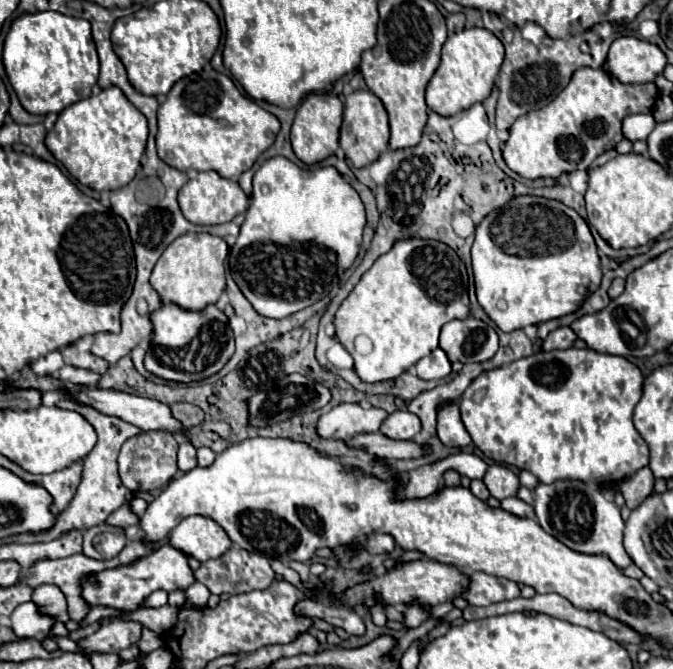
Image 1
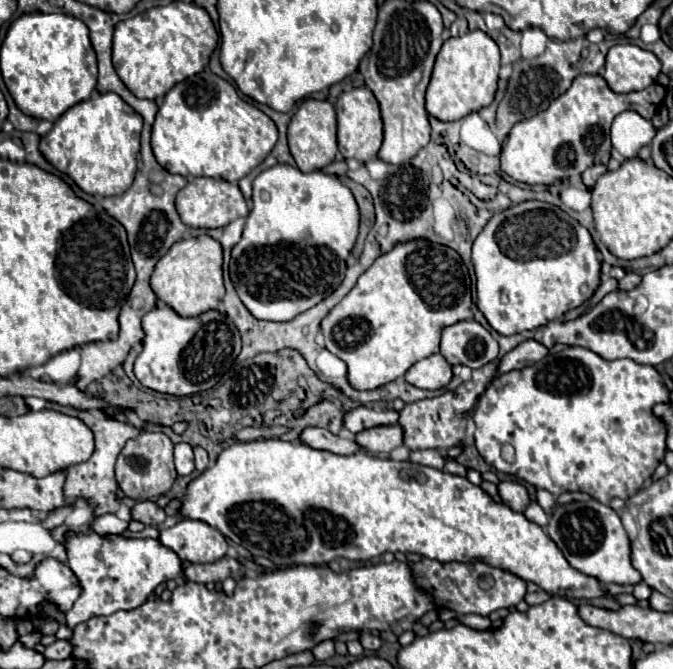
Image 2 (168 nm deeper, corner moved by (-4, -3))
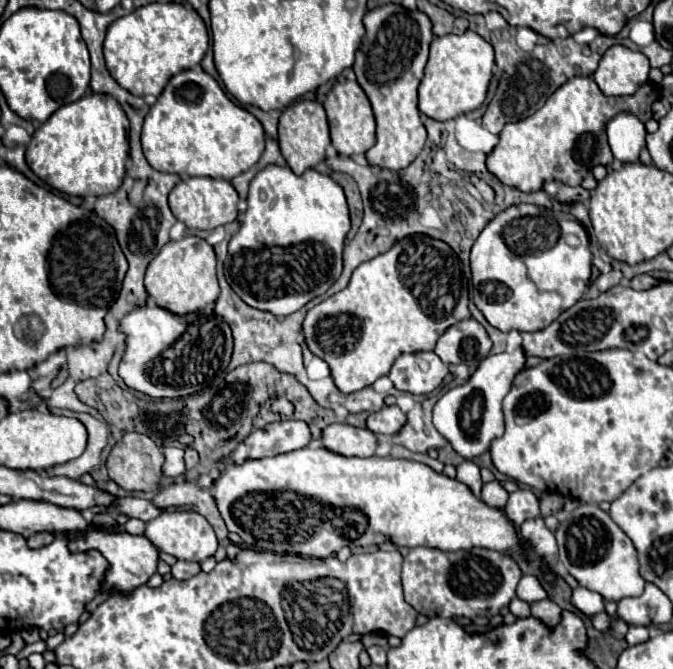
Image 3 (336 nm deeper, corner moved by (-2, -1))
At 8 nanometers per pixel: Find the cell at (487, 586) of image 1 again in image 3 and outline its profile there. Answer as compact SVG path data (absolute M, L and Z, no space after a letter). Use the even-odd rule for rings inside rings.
M418 546L408 552L402 566L404 600L428 618L492 618L516 596L520 578L522 572L512 556L488 548L442 552Z

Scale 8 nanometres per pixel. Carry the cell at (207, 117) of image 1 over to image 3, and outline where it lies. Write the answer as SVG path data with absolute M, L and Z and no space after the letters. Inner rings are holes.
M200 66L170 78L156 104L150 106L140 136L144 156L154 170L224 180L240 176L258 162L264 152L264 138L258 118L234 104Z

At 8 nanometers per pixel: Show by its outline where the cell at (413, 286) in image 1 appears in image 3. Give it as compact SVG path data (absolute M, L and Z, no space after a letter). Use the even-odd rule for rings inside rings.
M414 234L396 242L392 250L360 264L342 292L308 310L302 332L310 352L330 366L336 388L350 394L374 384L380 376L386 376L400 354L434 350L438 336L464 318L470 318L468 282L462 274L458 256L446 242Z

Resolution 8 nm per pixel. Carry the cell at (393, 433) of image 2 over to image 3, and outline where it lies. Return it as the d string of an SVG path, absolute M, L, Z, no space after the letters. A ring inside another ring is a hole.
M330 424L322 430L320 440L326 450L340 456L372 456L378 440L368 428L354 428L348 424Z

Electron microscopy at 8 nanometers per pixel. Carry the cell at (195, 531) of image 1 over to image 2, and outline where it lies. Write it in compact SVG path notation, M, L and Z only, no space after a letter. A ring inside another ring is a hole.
M184 518L160 532L160 544L174 550L186 562L216 562L228 552L222 532L202 520Z

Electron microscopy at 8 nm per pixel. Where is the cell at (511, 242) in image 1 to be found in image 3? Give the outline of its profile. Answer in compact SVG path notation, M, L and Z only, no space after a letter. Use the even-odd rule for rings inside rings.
M516 204L496 214L470 252L474 304L498 330L536 332L574 306L590 282L588 234L566 210Z

